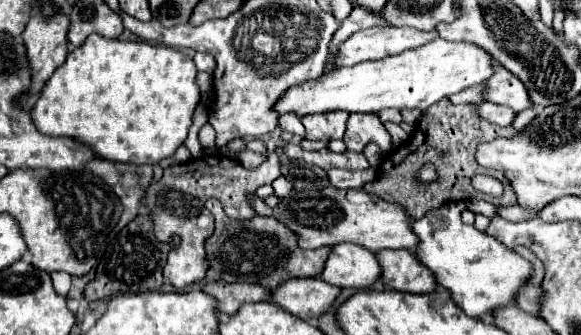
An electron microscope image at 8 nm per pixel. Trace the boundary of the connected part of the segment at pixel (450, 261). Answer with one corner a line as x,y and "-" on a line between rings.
446,203
440,209
434,209
434,211
426,213
422,219
414,221
414,231
420,237
416,255
434,273
436,281
452,293
454,301
460,305
460,309
468,317
482,319
488,313
494,313
498,307
506,307
512,301
516,301
518,293
530,283
534,269
532,269
530,261
526,261
524,257
520,257
518,253
514,253
512,249
502,245
502,241
478,231
474,225
464,225
460,219
458,207
460,207
460,203

